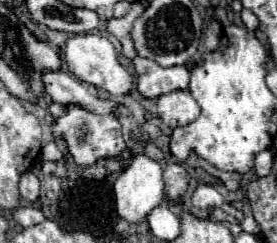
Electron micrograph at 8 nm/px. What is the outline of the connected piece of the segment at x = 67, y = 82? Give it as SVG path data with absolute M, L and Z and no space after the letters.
M47 72L43 74L45 92L63 106L81 106L93 114L119 114L119 104L113 100L103 100L85 90L83 82L79 82L73 74L67 72Z

